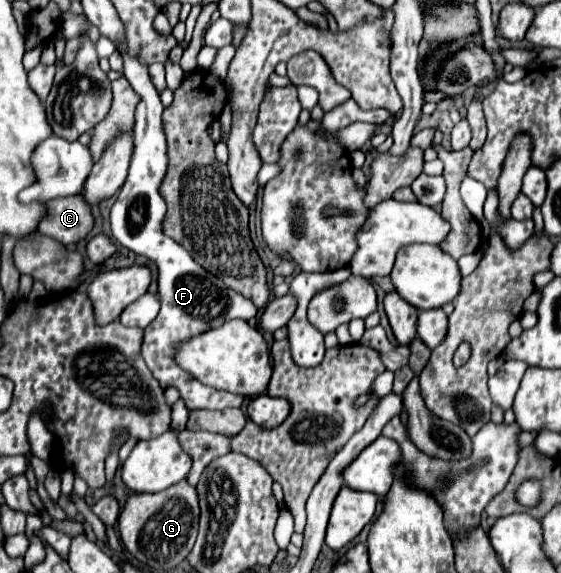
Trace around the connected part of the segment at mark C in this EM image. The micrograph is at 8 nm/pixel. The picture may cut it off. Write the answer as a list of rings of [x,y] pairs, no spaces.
[[[81,195],[57,197],[47,201],[49,215],[41,221],[39,233],[57,239],[63,245],[77,243],[93,229],[91,205]]]

